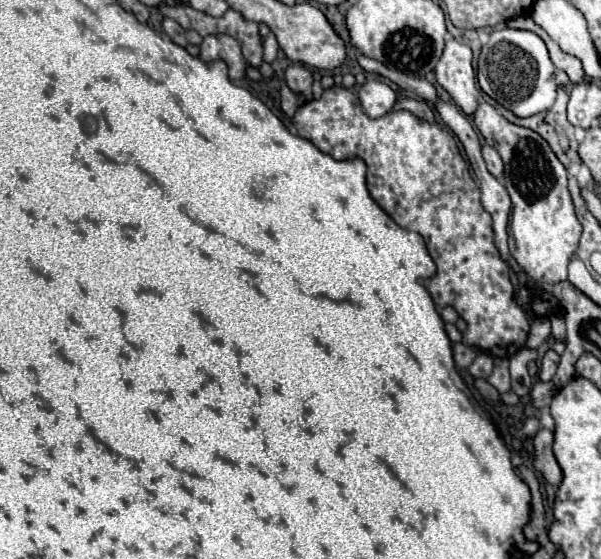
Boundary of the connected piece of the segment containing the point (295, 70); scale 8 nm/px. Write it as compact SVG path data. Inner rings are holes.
M291 64L287 70L285 70L285 80L287 80L287 86L293 90L293 92L301 92L305 94L307 98L311 98L311 84L313 84L313 76L311 72L301 66L301 64Z

